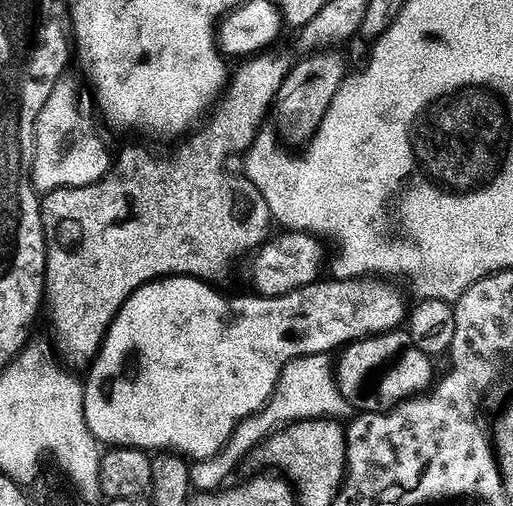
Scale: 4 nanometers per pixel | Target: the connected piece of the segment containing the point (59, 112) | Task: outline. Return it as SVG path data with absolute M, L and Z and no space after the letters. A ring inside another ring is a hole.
M61 78L55 84L36 119L32 184L40 194L60 188L81 188L96 184L111 171L112 157L93 120L82 112L77 84L68 79Z

